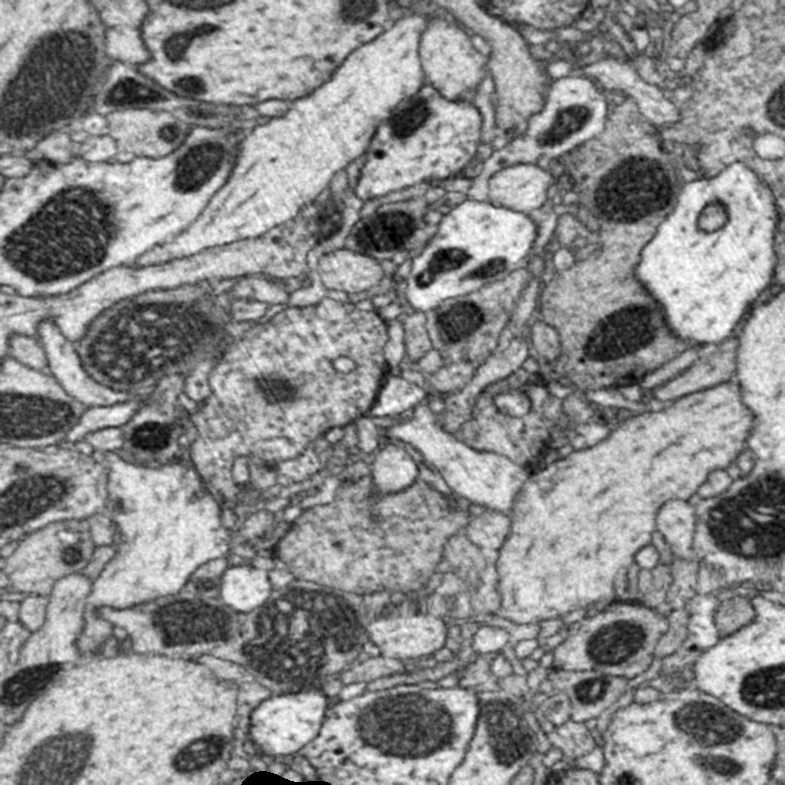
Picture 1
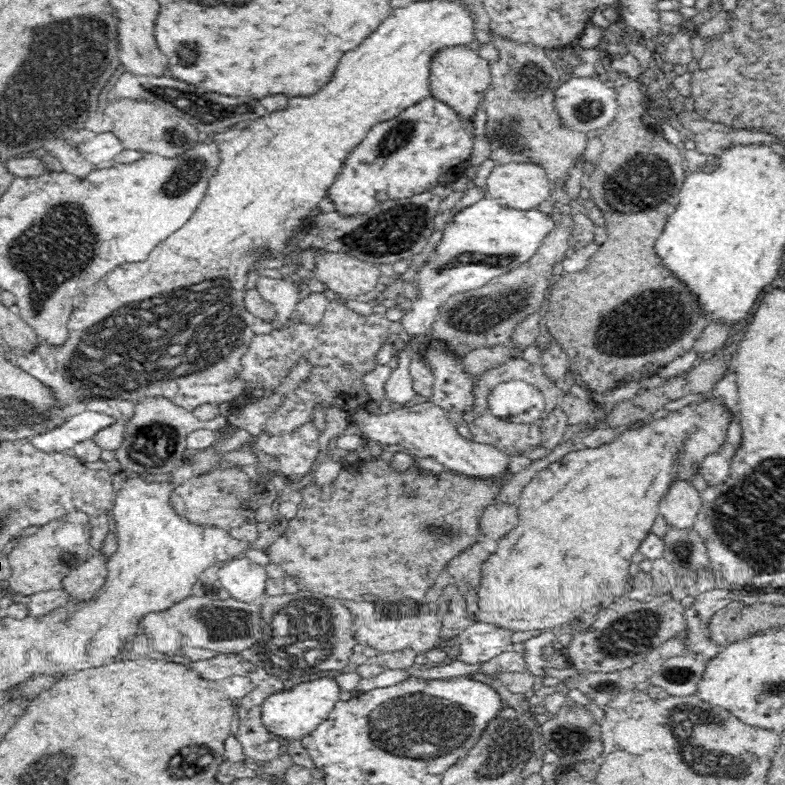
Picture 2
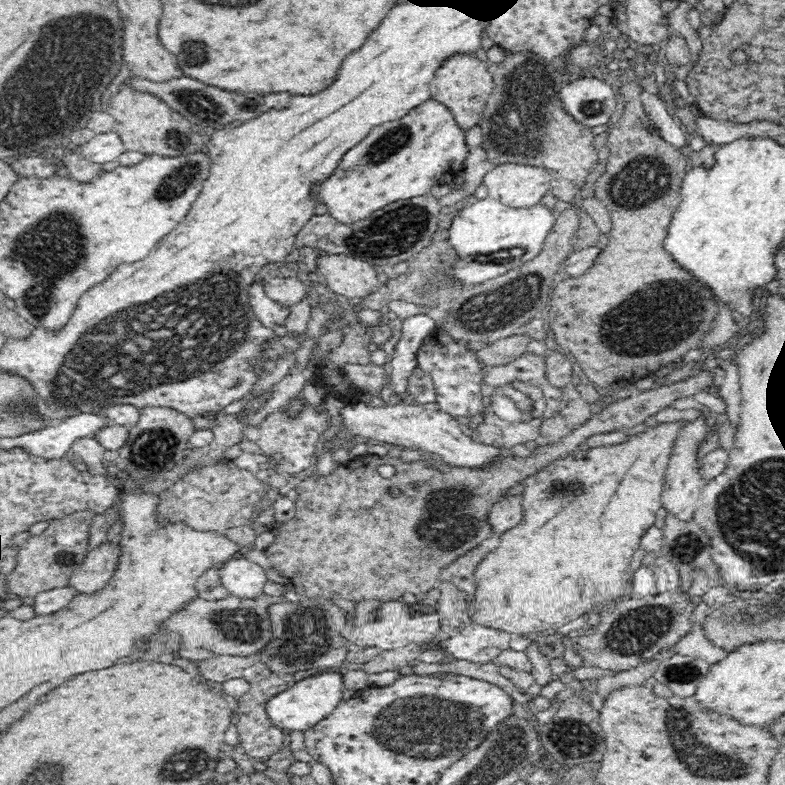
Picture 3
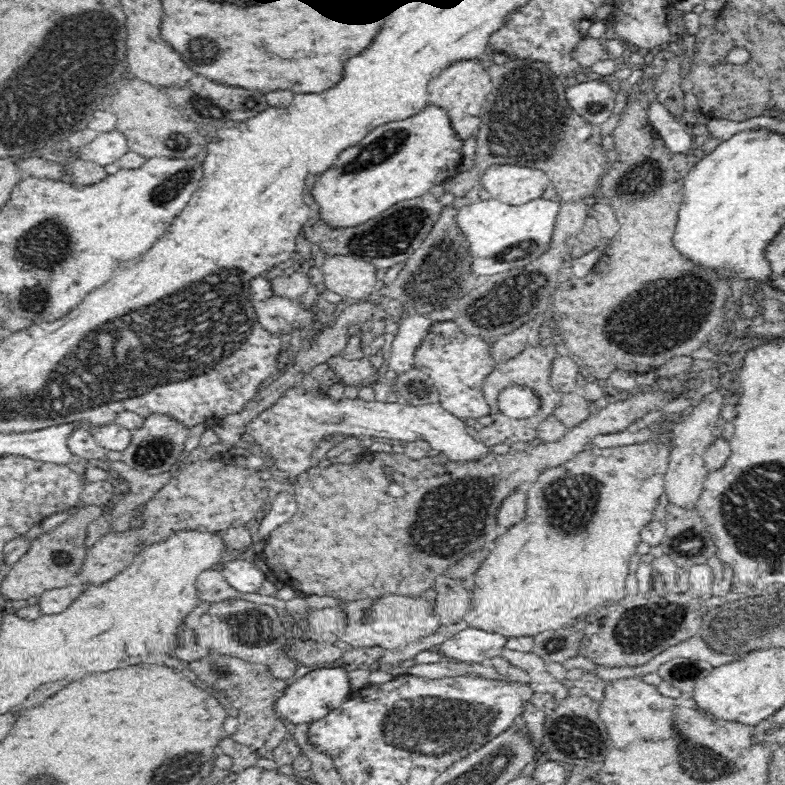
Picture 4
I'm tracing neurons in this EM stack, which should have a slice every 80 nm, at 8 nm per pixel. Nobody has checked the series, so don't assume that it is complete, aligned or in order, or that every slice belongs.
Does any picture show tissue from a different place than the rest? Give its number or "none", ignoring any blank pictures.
none

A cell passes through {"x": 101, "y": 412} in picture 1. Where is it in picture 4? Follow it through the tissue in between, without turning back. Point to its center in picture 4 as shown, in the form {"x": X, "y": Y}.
{"x": 48, "y": 445}

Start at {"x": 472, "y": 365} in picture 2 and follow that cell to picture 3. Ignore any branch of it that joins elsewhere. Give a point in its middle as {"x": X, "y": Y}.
{"x": 504, "y": 351}

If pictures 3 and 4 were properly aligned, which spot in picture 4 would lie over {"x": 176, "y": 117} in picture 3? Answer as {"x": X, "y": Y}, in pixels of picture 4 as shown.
{"x": 176, "y": 117}

